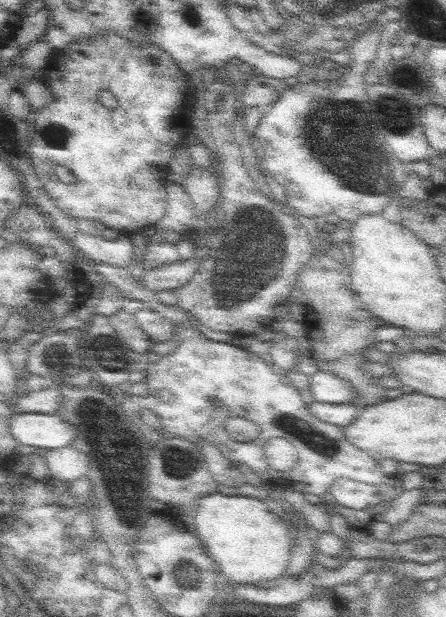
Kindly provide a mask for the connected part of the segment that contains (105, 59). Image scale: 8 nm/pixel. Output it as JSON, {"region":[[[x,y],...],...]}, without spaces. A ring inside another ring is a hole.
{"region":[[[106,33],[106,35],[96,35],[92,39],[86,41],[77,41],[71,44],[66,49],[60,51],[52,50],[52,55],[48,58],[48,63],[44,67],[44,74],[42,82],[48,85],[52,91],[53,101],[49,102],[41,109],[33,111],[31,118],[31,135],[29,148],[30,156],[40,182],[44,185],[46,192],[52,197],[55,206],[69,214],[75,219],[87,218],[88,220],[99,220],[105,224],[108,231],[116,232],[123,231],[130,234],[137,233],[138,231],[147,231],[150,225],[155,225],[164,215],[167,209],[167,190],[165,181],[171,176],[168,163],[174,154],[174,149],[184,149],[184,144],[188,141],[188,136],[193,132],[191,125],[191,114],[193,113],[193,94],[195,93],[195,86],[191,78],[176,65],[176,61],[162,50],[157,44],[149,44],[148,46],[131,46],[131,42],[125,37],[116,35],[116,33]],[[107,89],[117,98],[118,107],[116,109],[109,109],[104,107],[98,99],[98,94],[102,90]],[[65,166],[68,168],[76,182],[66,183],[60,181],[56,175],[56,167]]]}

